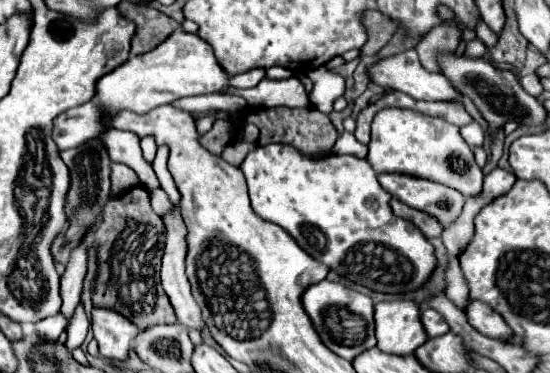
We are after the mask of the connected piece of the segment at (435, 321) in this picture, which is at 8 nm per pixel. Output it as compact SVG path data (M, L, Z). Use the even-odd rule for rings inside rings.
M431 308L421 310L421 324L423 324L423 328L425 328L429 338L435 338L435 336L441 336L441 334L449 332L447 322L441 318L439 312L435 312Z

